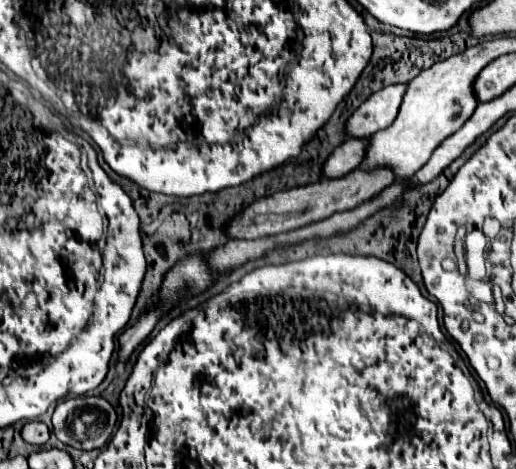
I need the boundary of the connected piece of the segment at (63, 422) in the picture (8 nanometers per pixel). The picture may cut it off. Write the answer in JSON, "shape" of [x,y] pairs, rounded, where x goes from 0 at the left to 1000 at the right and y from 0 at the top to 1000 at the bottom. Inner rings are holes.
{"shape":[[[147,846],[147,851],[120,855],[112,859],[101,885],[101,919],[109,936],[120,940],[124,949],[136,949],[143,957],[163,957],[163,962],[202,953],[221,919],[221,906],[225,906],[225,876],[198,846]]]}

